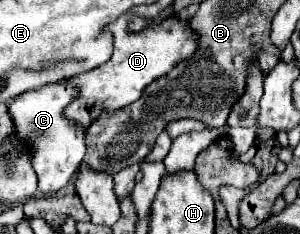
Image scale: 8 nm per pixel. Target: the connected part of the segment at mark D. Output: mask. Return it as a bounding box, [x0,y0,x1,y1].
[68,17,196,125]

